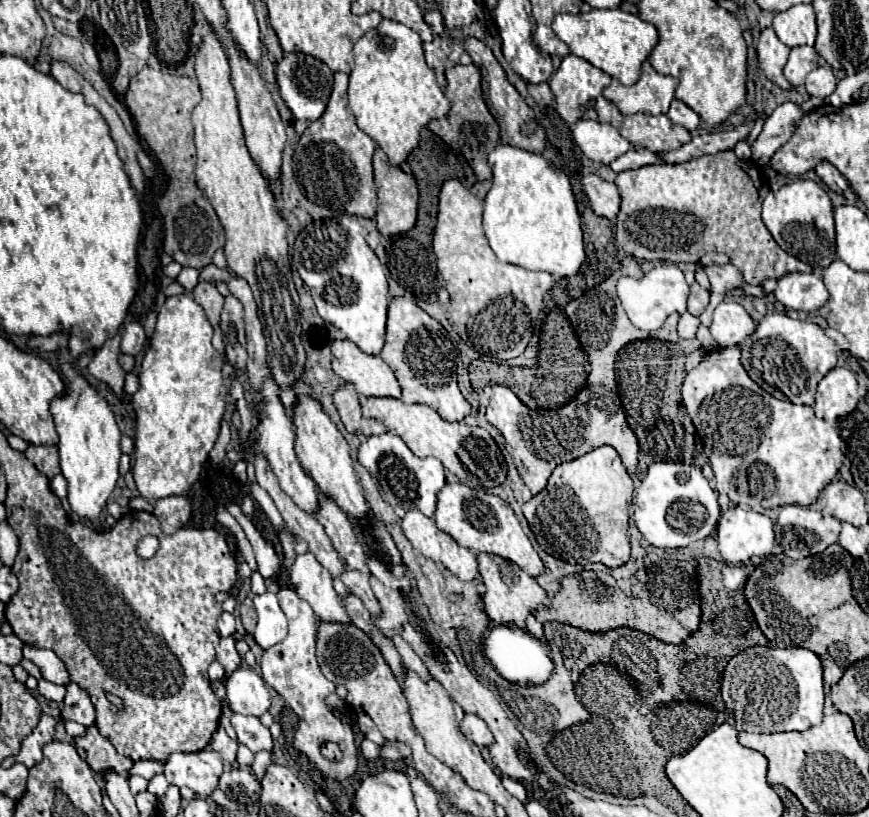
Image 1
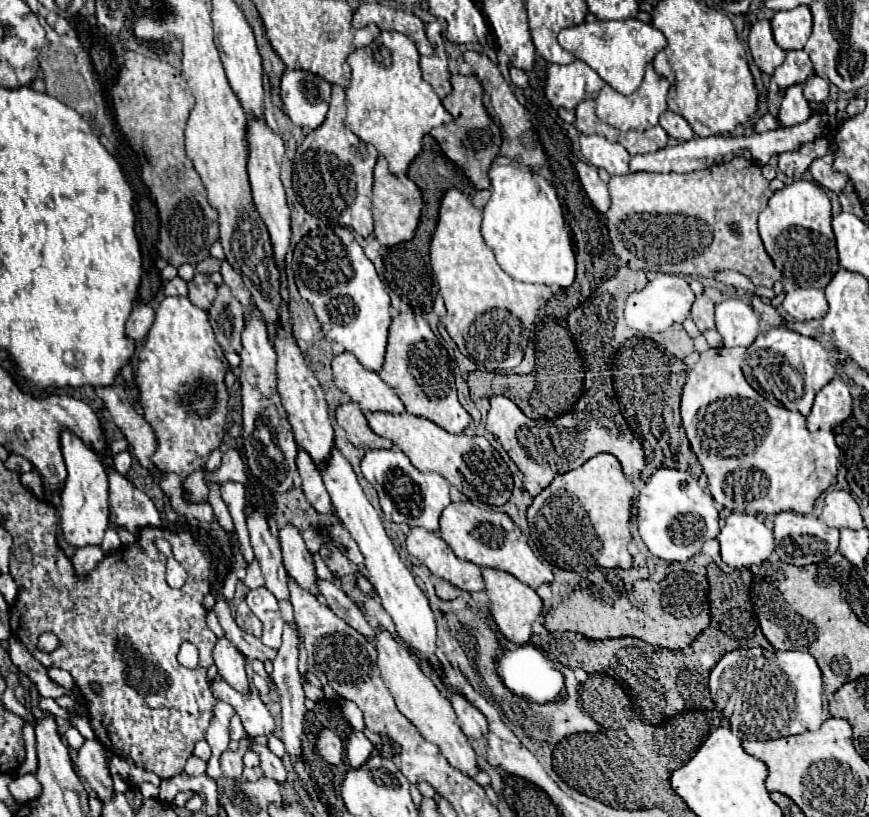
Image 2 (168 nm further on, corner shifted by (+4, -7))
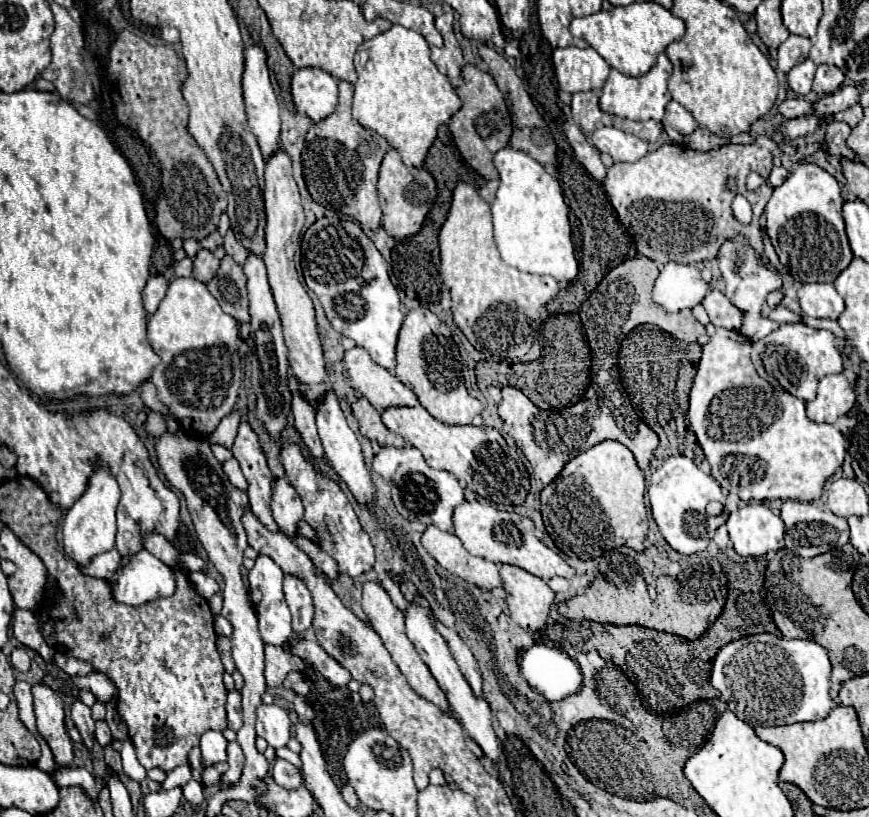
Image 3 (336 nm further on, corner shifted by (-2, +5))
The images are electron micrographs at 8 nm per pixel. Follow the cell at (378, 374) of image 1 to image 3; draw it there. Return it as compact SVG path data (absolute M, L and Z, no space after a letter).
M354 347L344 353L344 371L352 389L366 397L378 413L388 407L418 405L418 397L384 367L374 363L362 347Z

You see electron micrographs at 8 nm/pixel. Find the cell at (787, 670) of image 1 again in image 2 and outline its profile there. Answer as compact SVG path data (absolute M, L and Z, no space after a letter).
M762 647L724 653L710 671L710 697L716 711L730 723L730 731L752 741L770 741L822 725L822 673L806 651L768 651Z

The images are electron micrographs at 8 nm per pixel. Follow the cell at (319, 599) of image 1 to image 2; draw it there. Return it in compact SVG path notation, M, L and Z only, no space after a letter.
M284 525L278 529L278 539L282 547L282 561L286 571L298 581L298 585L314 595L318 595L314 563L310 559L310 551L304 545L302 533L294 525Z

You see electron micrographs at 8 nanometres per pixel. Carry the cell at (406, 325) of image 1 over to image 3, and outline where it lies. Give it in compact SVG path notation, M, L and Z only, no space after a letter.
M410 309L408 315L404 317L402 329L398 333L398 365L394 369L394 375L410 387L420 405L438 421L444 421L448 425L470 425L472 419L482 411L482 403L474 397L468 395L464 387L464 377L462 377L462 363L458 351L450 351L440 345L438 337L432 333L424 309Z

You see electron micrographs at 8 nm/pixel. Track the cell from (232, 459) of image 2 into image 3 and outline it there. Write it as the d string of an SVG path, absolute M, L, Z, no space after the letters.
M248 423L238 427L236 441L232 445L232 455L240 463L240 469L248 481L248 497L250 497L250 511L256 519L272 531L278 531L278 525L272 517L270 499L272 499L272 483L274 477L266 465L266 457L260 449L258 437Z

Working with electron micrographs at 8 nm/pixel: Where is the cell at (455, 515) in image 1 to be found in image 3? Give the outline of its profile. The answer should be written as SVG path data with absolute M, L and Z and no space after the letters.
M464 501L454 509L454 533L472 555L490 559L494 563L516 565L544 581L548 581L554 575L566 579L574 577L574 569L564 559L560 559L552 549L548 549L542 541L536 539L534 523L518 513L500 511L480 501Z

